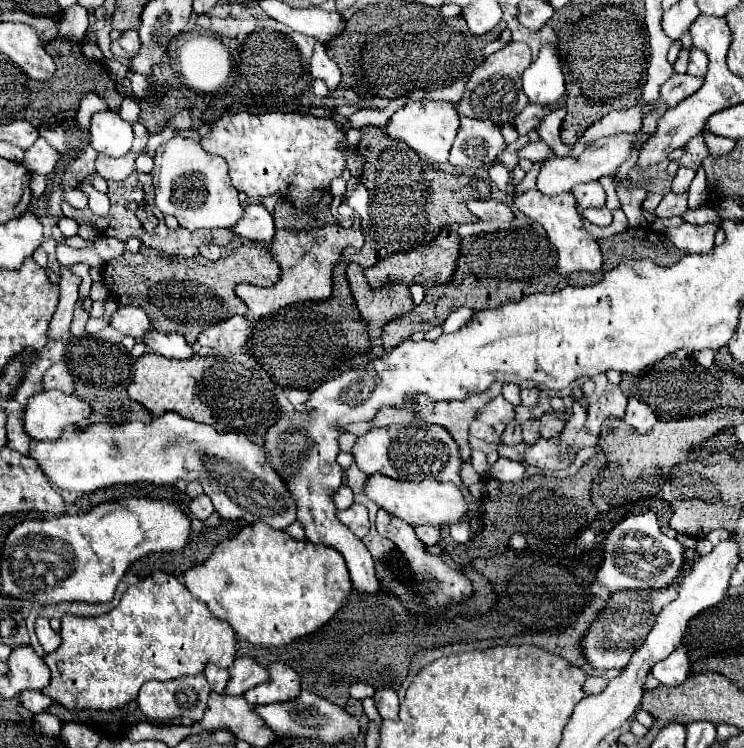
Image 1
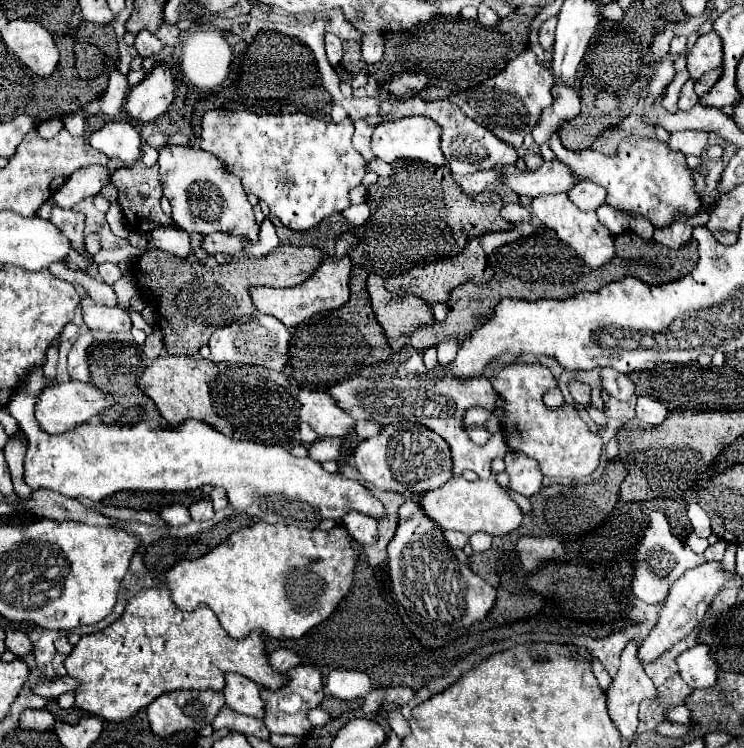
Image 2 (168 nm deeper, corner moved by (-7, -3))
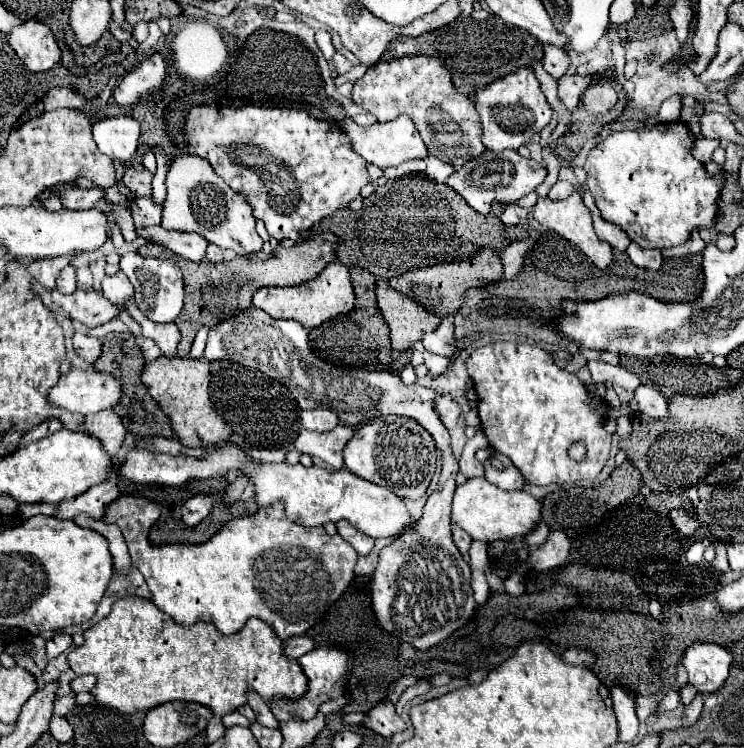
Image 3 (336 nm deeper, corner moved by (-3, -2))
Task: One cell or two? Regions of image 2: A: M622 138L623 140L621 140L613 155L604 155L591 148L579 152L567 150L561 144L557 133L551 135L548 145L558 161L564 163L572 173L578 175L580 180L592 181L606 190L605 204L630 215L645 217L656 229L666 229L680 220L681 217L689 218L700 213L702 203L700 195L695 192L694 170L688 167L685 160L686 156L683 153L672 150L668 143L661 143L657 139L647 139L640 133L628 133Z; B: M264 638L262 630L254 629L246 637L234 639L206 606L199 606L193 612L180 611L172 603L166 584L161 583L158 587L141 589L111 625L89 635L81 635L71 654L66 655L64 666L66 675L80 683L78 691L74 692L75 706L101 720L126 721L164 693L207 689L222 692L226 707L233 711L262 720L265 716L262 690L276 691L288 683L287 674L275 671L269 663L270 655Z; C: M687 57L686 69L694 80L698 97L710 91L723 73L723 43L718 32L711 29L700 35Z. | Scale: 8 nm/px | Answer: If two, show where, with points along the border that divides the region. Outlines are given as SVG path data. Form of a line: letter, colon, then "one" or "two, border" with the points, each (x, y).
A: one
B: two, border (262, 689), (247, 676), (229, 671), (224, 676), (225, 684), (222, 692)
C: two, border (721, 66), (708, 70), (694, 82)

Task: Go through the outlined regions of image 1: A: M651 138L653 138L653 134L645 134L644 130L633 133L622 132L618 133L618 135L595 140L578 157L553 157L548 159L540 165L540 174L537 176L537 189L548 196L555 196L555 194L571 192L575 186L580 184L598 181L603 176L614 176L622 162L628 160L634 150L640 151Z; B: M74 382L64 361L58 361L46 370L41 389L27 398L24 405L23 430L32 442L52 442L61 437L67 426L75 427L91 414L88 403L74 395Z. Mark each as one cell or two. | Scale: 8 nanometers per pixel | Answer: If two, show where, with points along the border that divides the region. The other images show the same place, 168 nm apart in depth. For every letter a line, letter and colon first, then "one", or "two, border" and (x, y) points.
A: one
B: two, border (40, 390), (58, 390), (65, 393), (73, 393)

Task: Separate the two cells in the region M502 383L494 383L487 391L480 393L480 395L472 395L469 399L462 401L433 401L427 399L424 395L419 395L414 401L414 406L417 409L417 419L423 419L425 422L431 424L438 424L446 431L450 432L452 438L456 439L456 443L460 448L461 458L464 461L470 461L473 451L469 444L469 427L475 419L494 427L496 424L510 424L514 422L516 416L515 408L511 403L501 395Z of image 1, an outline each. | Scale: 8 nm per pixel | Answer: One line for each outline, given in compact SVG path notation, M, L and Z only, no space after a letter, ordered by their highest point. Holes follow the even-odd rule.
M494 383L480 395L472 395L462 401L433 401L424 395L419 395L414 401L417 409L417 419L423 419L431 424L438 424L450 432L460 448L461 458L470 461L473 451L469 444L469 427L493 398L501 395L502 383Z
M502 395L493 398L491 403L480 409L478 420L494 427L496 424L510 424L516 416L515 408Z

